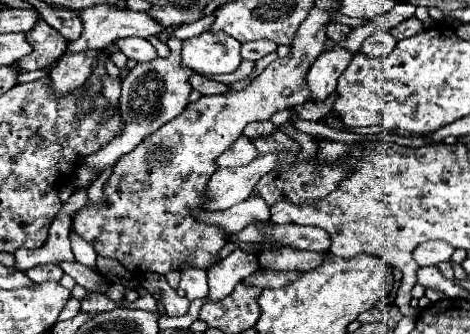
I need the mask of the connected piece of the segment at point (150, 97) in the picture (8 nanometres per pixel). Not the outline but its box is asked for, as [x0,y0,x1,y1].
[83,37,193,173]

